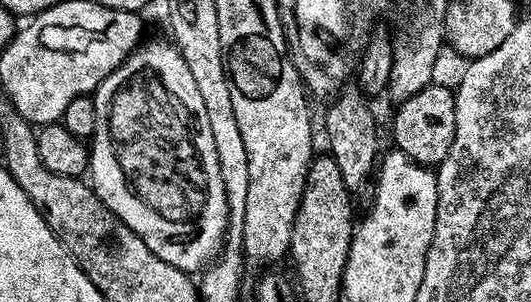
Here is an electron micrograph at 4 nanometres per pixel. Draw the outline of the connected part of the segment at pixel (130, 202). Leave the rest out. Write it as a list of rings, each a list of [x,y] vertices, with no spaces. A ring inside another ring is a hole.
[[[166,40],[167,42],[148,41],[139,44],[134,52],[128,54],[124,63],[120,63],[116,71],[109,73],[92,94],[95,107],[95,129],[88,141],[88,181],[95,195],[104,203],[104,207],[111,209],[124,224],[132,227],[132,231],[140,235],[144,243],[148,243],[148,251],[152,251],[152,255],[160,255],[164,263],[172,263],[172,267],[183,269],[185,273],[194,275],[205,269],[218,256],[222,248],[228,224],[228,203],[224,195],[224,179],[220,179],[220,159],[216,159],[216,142],[212,140],[212,130],[208,127],[208,110],[204,107],[204,98],[200,95],[196,82],[192,80],[192,71],[188,71],[188,63],[184,63],[177,48],[169,40]]]

